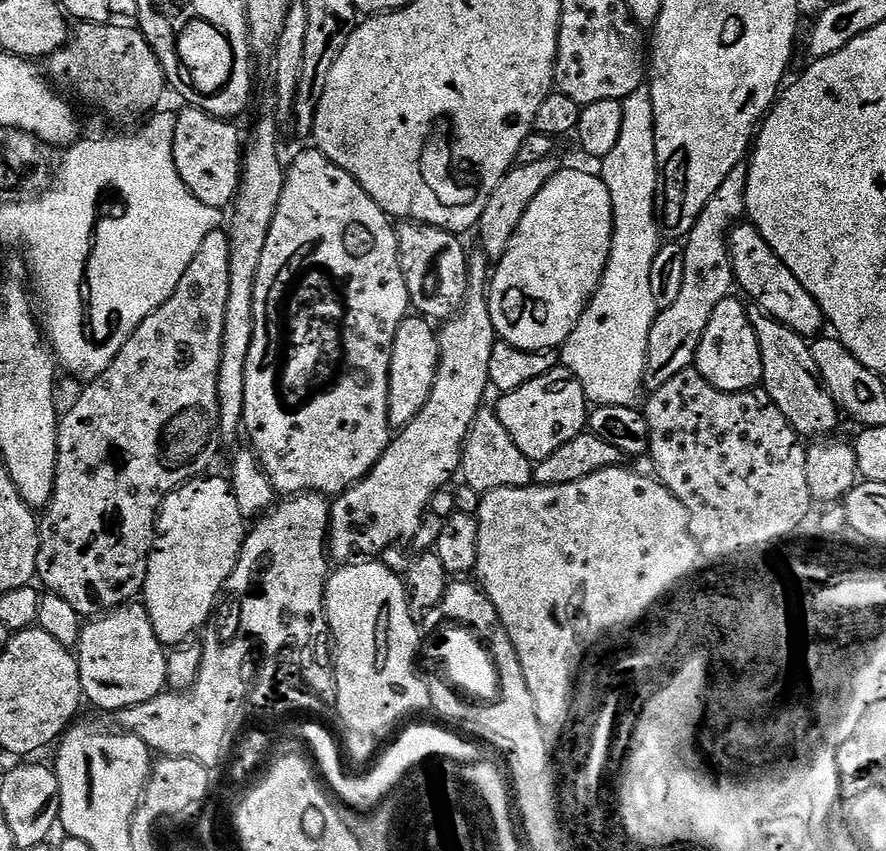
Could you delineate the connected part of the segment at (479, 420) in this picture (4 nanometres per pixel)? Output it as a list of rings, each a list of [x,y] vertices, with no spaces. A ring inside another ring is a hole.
[[[488,406],[481,407],[480,413],[472,420],[472,425],[468,431],[468,437],[464,440],[464,453],[460,456],[459,475],[464,475],[464,480],[470,487],[476,491],[476,494],[489,492],[491,488],[524,488],[527,484],[533,483],[534,480],[534,464],[533,461],[526,458],[526,454],[522,454],[522,450],[518,450],[518,446],[514,446],[514,438],[510,438],[510,434],[506,434],[506,426],[502,426],[502,422],[498,418],[498,414]]]

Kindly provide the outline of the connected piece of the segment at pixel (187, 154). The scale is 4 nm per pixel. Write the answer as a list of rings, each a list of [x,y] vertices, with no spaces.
[[[184,106],[184,109],[179,109],[174,130],[174,166],[182,182],[186,182],[186,186],[194,194],[194,198],[198,198],[198,202],[221,210],[227,209],[235,201],[236,193],[240,191],[242,136],[240,140],[240,132],[232,124],[235,123],[212,116],[209,112],[203,112],[201,108]]]

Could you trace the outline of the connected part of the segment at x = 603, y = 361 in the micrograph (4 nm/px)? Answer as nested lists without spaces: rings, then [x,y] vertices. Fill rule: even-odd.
[[[642,87],[634,94],[630,94],[625,100],[623,100],[624,117],[622,118],[622,138],[618,138],[618,146],[614,146],[614,150],[610,154],[606,154],[602,157],[602,164],[604,164],[604,172],[602,171],[602,179],[605,184],[609,185],[612,189],[612,258],[604,271],[604,279],[602,286],[596,289],[594,297],[594,306],[589,307],[587,312],[582,314],[580,319],[580,327],[575,328],[572,332],[572,338],[570,346],[563,349],[567,367],[571,369],[574,375],[580,379],[581,384],[584,385],[584,392],[589,398],[597,396],[597,401],[600,404],[626,404],[635,401],[636,396],[636,384],[637,388],[644,383],[644,367],[648,361],[648,339],[650,338],[650,330],[652,329],[654,319],[654,305],[652,301],[651,286],[650,286],[650,274],[652,273],[652,257],[656,255],[656,252],[662,246],[662,228],[658,223],[657,217],[654,215],[654,193],[657,191],[660,183],[660,169],[656,166],[656,159],[653,156],[648,156],[648,152],[653,152],[656,149],[656,135],[654,134],[654,126],[656,122],[654,120],[654,114],[652,113],[652,94],[647,87]],[[620,368],[620,381],[612,380],[616,376],[616,371]],[[596,372],[600,372],[600,376],[604,381],[601,384],[592,385],[596,380]]]

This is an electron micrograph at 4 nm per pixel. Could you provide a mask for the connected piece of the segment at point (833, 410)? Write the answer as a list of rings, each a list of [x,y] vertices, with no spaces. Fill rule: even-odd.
[[[749,307],[748,317],[754,326],[758,346],[762,350],[762,387],[770,394],[770,398],[774,398],[774,406],[778,406],[778,410],[782,410],[782,414],[786,414],[786,422],[790,422],[793,426],[834,423],[838,409],[834,398],[824,387],[824,379],[820,376],[818,366],[814,362],[811,343],[794,330],[790,330],[790,326],[786,326],[775,320],[770,314],[766,314],[761,308]]]

